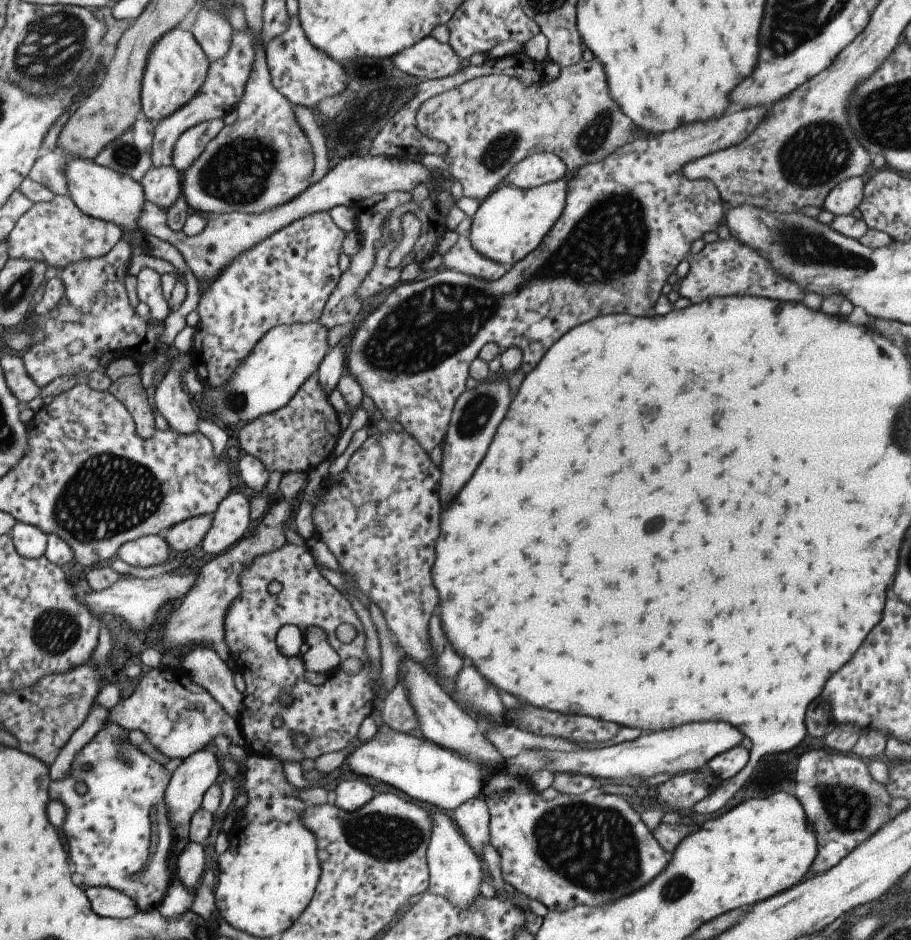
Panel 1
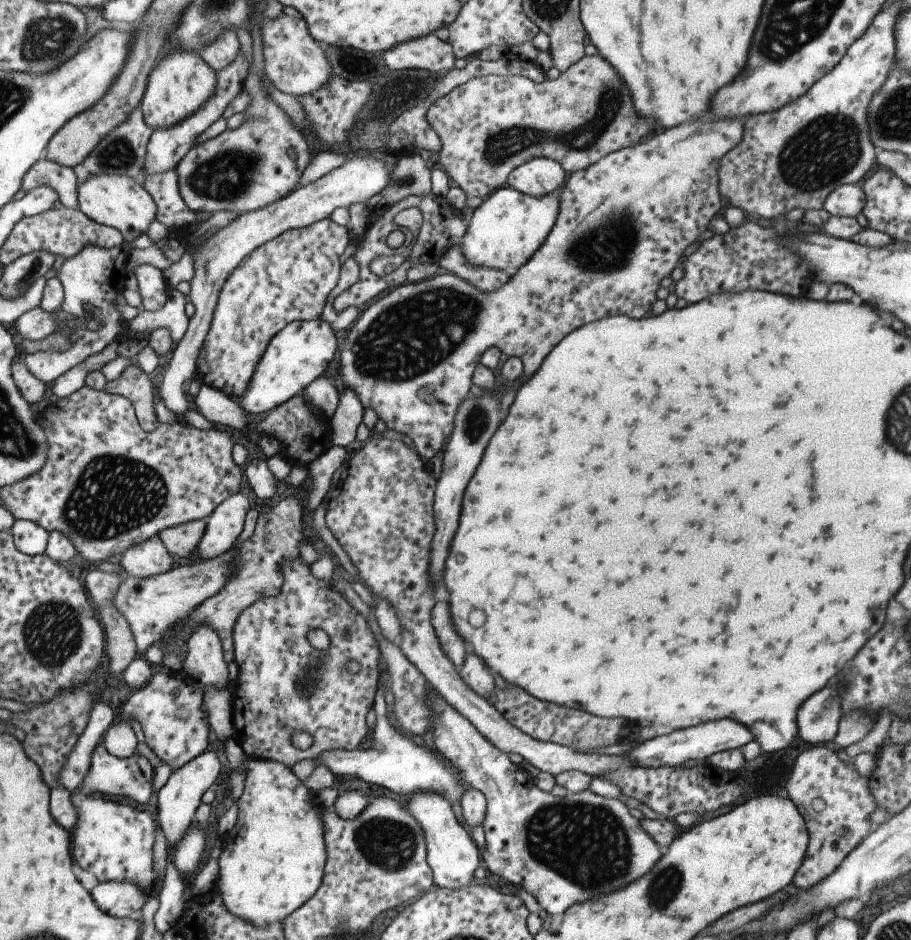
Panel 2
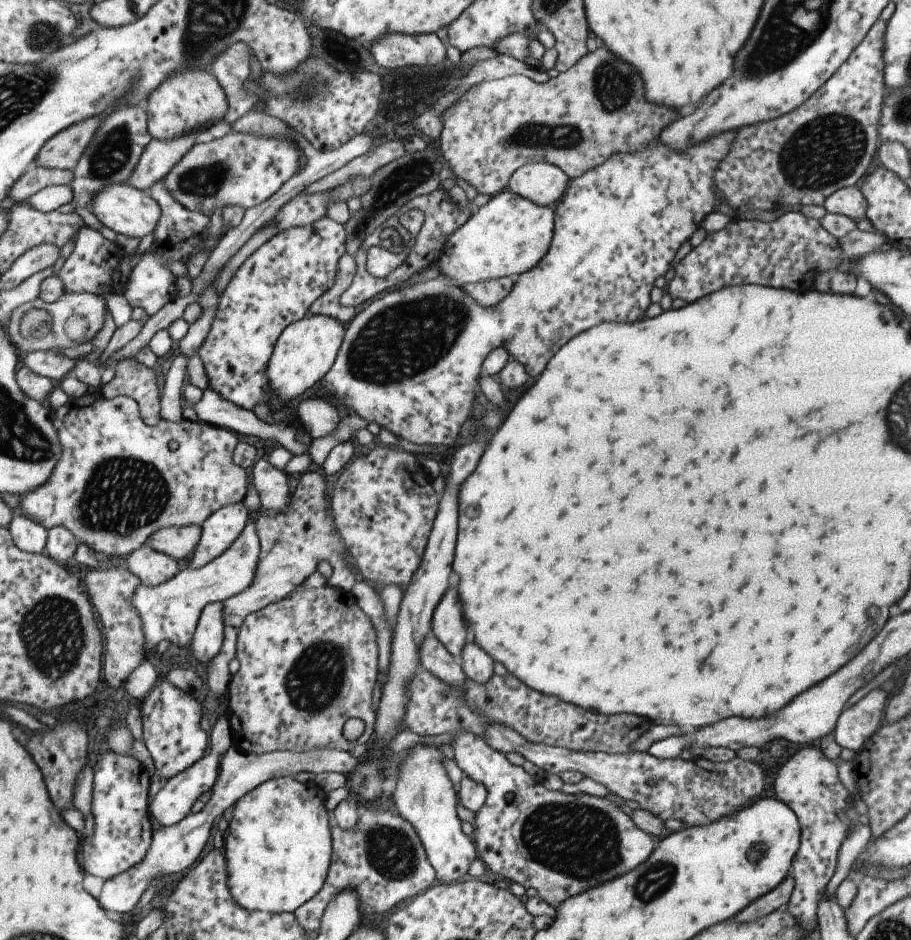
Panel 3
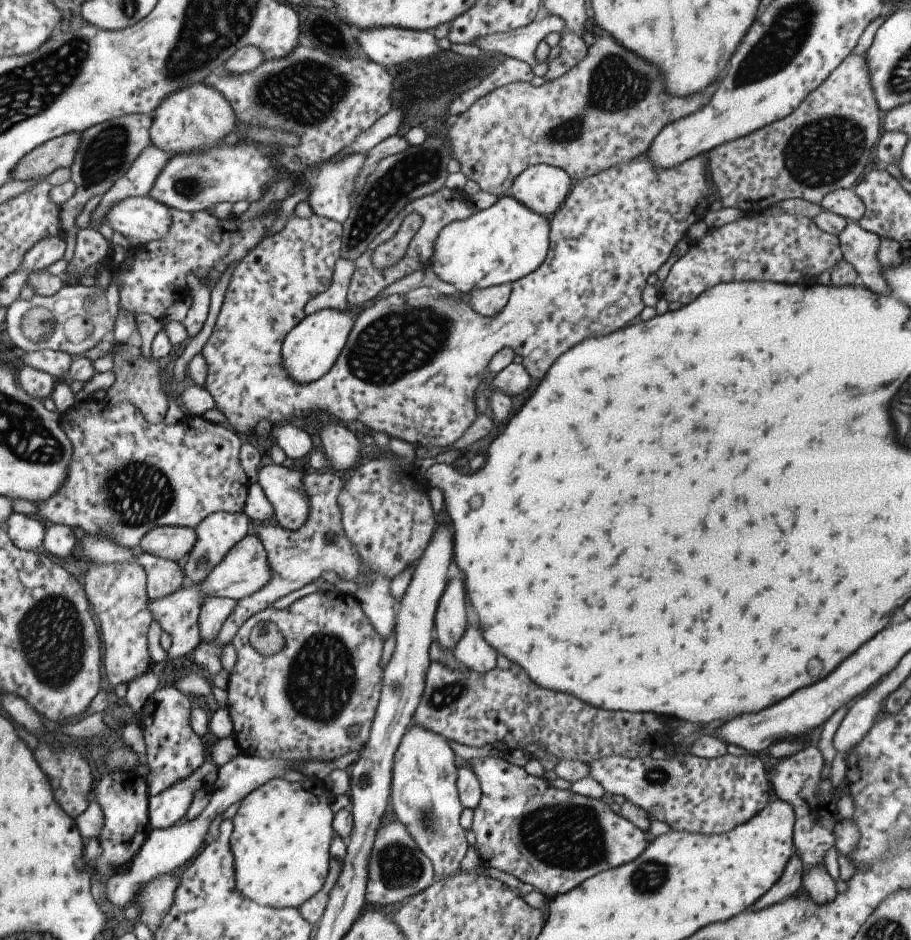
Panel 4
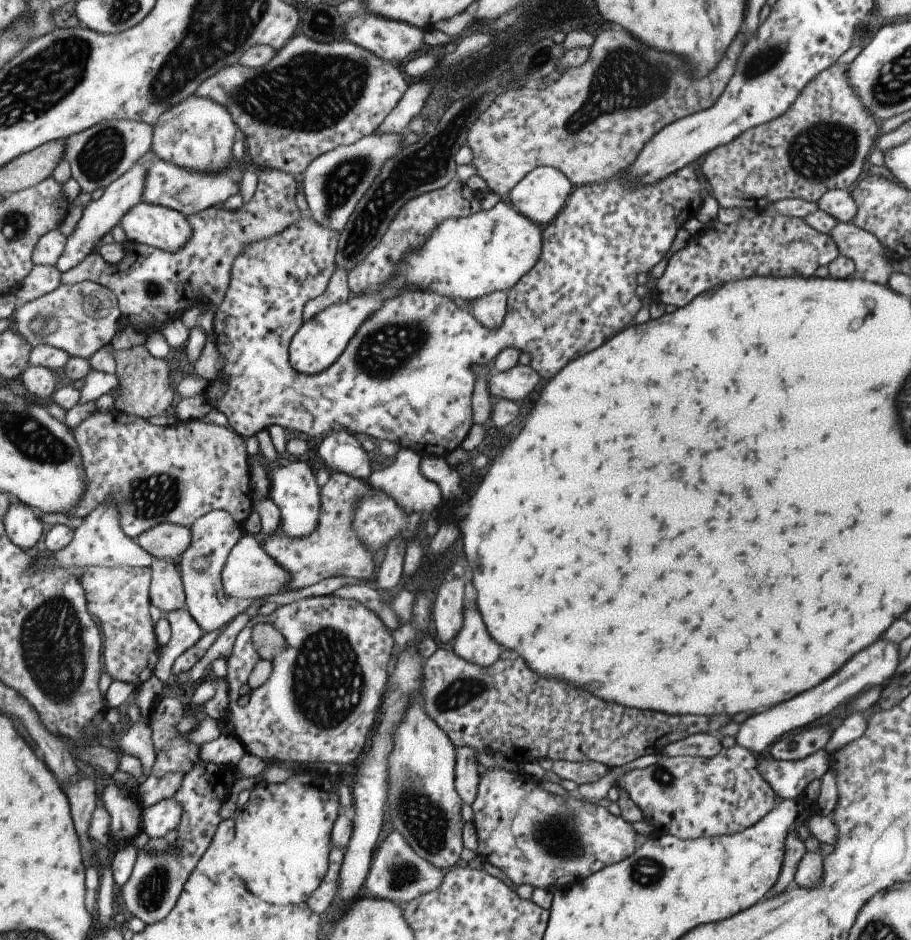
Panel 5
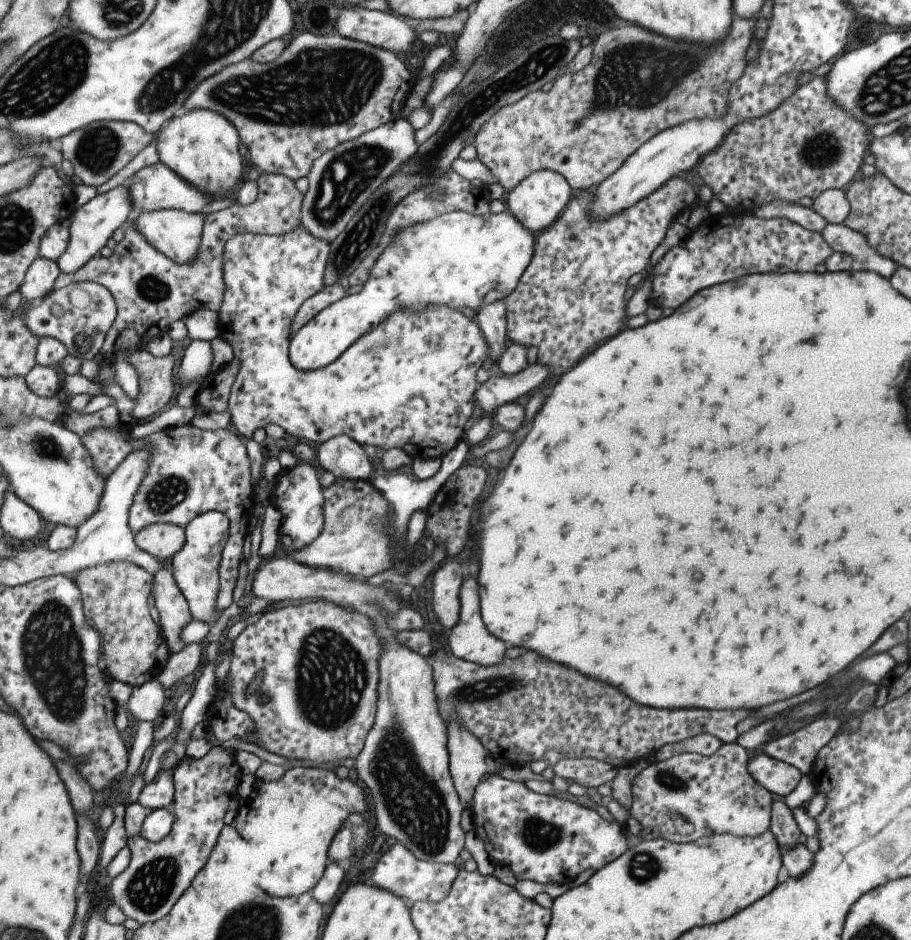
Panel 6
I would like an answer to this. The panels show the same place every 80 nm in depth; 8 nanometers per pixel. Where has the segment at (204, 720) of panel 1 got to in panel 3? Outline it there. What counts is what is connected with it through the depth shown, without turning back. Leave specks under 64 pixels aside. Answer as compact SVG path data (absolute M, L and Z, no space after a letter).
M160 680L153 690L140 702L143 722L143 741L154 763L157 776L169 780L201 760L209 748L209 736L199 726L203 708L192 692L184 692L173 684Z

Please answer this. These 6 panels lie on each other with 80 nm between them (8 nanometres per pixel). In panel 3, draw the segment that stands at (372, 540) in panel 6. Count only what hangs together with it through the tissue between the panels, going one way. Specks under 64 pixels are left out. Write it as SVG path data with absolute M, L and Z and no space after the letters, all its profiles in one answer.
M309 470L299 476L297 484L295 484L294 492L292 493L292 504L288 507L288 510L283 515L274 516L256 516L254 519L254 529L257 531L260 546L260 560L259 566L256 566L256 576L254 582L245 593L238 594L237 597L231 597L224 602L226 606L225 617L225 632L223 632L223 646L219 650L219 654L206 662L206 685L208 691L203 699L203 707L207 711L218 711L217 717L220 714L227 715L227 710L221 712L221 694L224 691L228 692L228 688L232 679L232 674L228 671L228 663L237 657L238 649L238 636L241 632L243 623L247 620L248 615L262 609L264 606L271 603L282 601L287 597L296 587L299 587L302 582L311 574L317 570L317 564L319 562L327 562L332 568L331 576L327 580L327 584L334 587L336 590L343 589L349 592L353 583L358 579L358 574L350 561L349 556L345 555L346 548L344 542L336 529L334 518L330 513L329 502L329 490L332 478L328 478L315 470Z

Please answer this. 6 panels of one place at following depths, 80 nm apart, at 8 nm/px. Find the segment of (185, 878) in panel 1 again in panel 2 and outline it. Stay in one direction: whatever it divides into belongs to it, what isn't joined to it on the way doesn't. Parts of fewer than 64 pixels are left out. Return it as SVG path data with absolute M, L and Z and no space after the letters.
M193 824L185 838L177 844L175 848L175 856L173 856L173 864L181 870L185 876L189 876L199 871L201 866L201 858L205 852L205 833L208 829L203 830L199 824Z

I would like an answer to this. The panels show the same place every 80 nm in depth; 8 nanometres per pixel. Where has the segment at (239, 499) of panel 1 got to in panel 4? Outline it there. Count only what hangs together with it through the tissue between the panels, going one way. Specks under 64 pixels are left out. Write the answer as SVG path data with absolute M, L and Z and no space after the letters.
M219 511L211 513L205 521L195 527L198 539L195 548L188 554L187 560L183 563L184 574L187 578L187 588L189 588L189 582L197 585L204 583L213 572L213 569L223 562L230 550L247 536L247 517L245 512Z

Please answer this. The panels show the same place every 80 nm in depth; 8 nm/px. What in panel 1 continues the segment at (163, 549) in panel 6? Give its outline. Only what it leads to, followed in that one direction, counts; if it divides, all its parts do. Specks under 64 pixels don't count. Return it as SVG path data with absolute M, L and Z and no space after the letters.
M213 515L190 518L163 532L174 554L184 556L193 548L201 546L207 531L213 526L213 519Z

